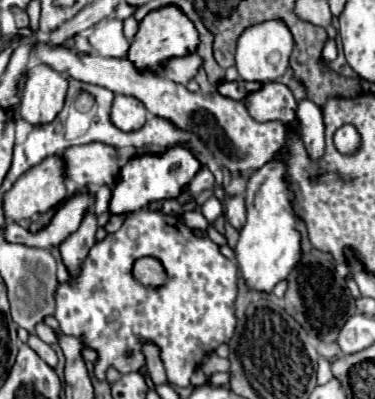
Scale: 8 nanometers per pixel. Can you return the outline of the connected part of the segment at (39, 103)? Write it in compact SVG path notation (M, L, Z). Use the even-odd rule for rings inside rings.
M37 64L27 70L25 88L21 92L21 114L23 122L31 126L43 126L57 118L63 108L67 94L67 80L59 76L51 66Z

